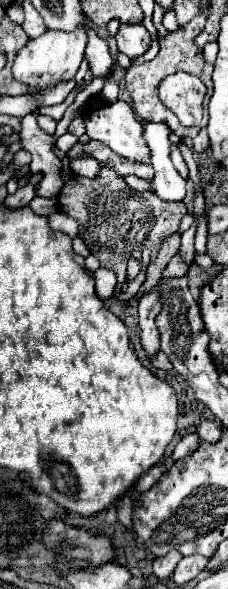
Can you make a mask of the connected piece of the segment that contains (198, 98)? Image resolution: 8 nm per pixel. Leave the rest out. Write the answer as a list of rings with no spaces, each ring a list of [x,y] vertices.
[[[177,72],[159,84],[159,98],[173,110],[183,126],[199,126],[203,116],[203,96],[205,84],[193,74]]]

